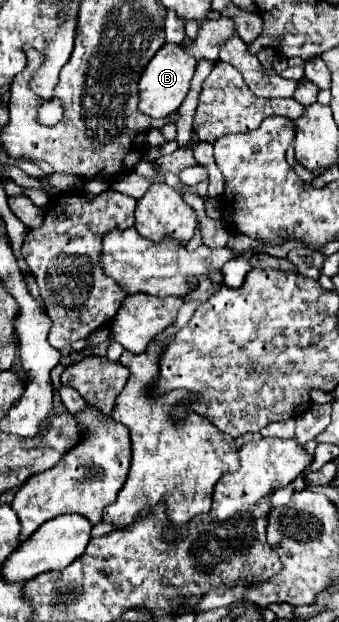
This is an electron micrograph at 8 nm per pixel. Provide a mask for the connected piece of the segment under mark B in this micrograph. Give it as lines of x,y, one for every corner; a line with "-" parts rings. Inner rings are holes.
166,43
158,53
156,53
156,59
152,59
152,63
148,63
148,67
144,69
144,75
140,77
140,111
148,117
168,117
172,111
176,111
188,91
190,91
190,81
194,77
194,71
196,71
196,59
186,53
186,49
182,45
172,45
172,43

